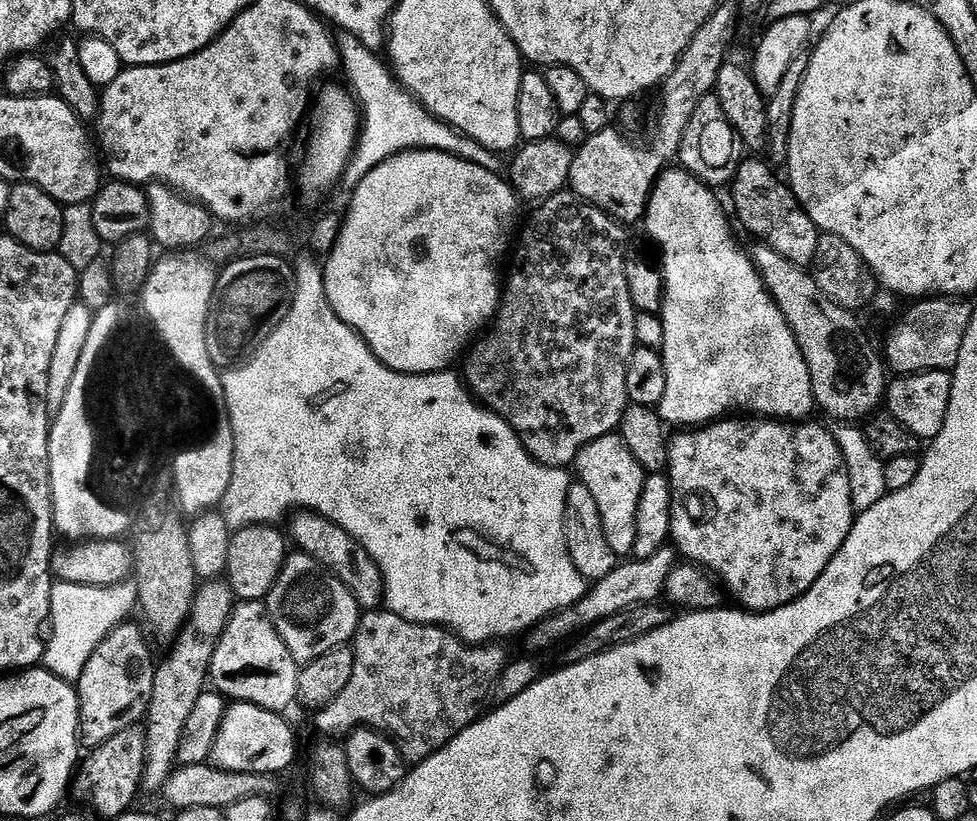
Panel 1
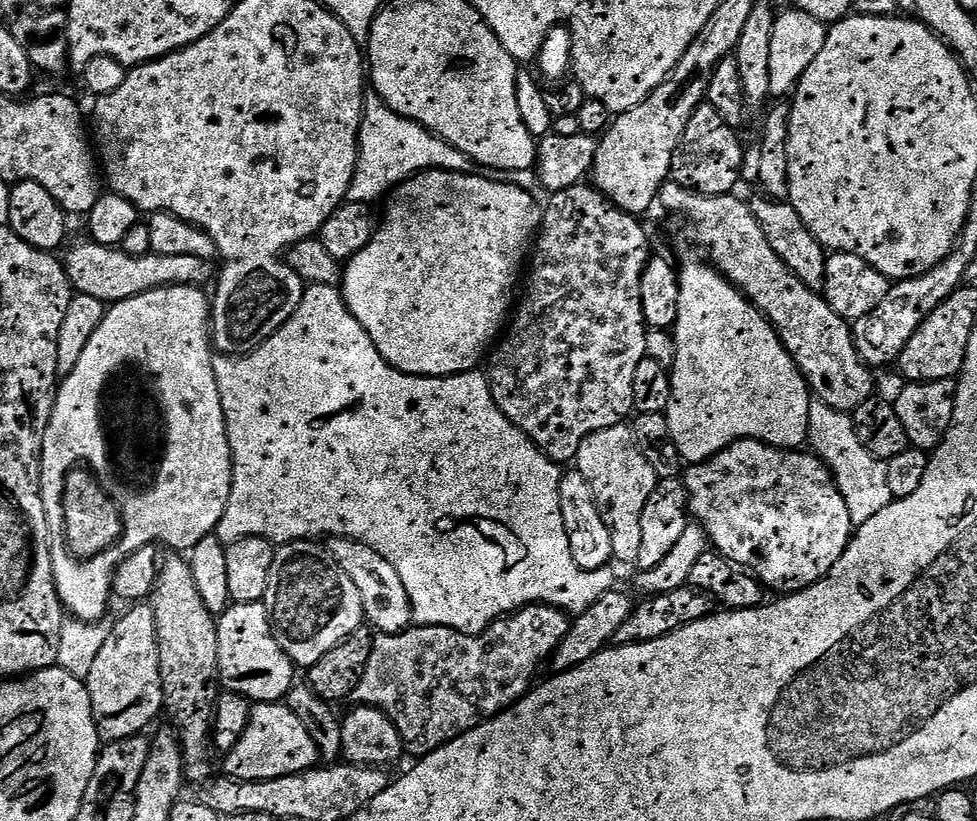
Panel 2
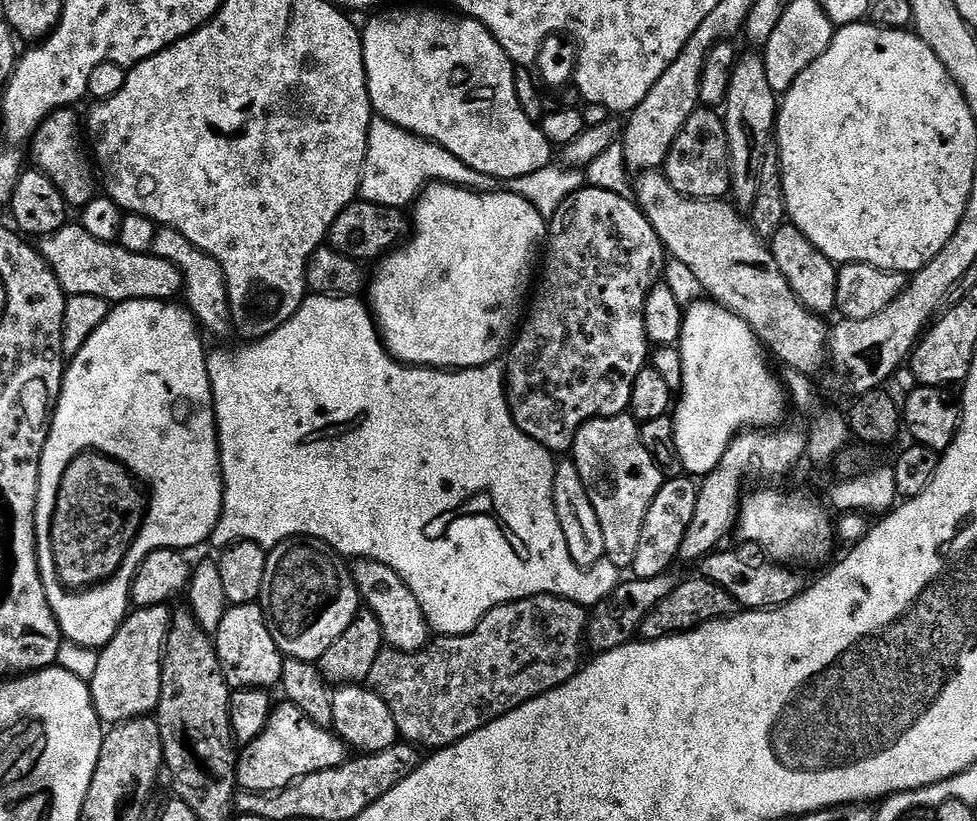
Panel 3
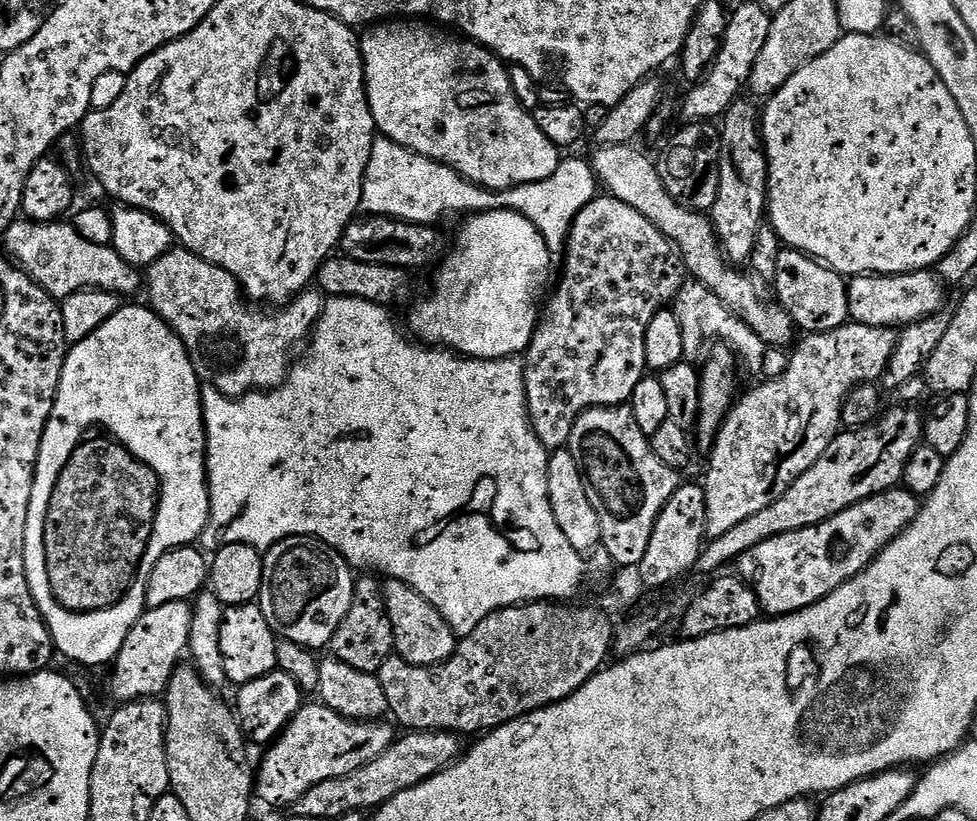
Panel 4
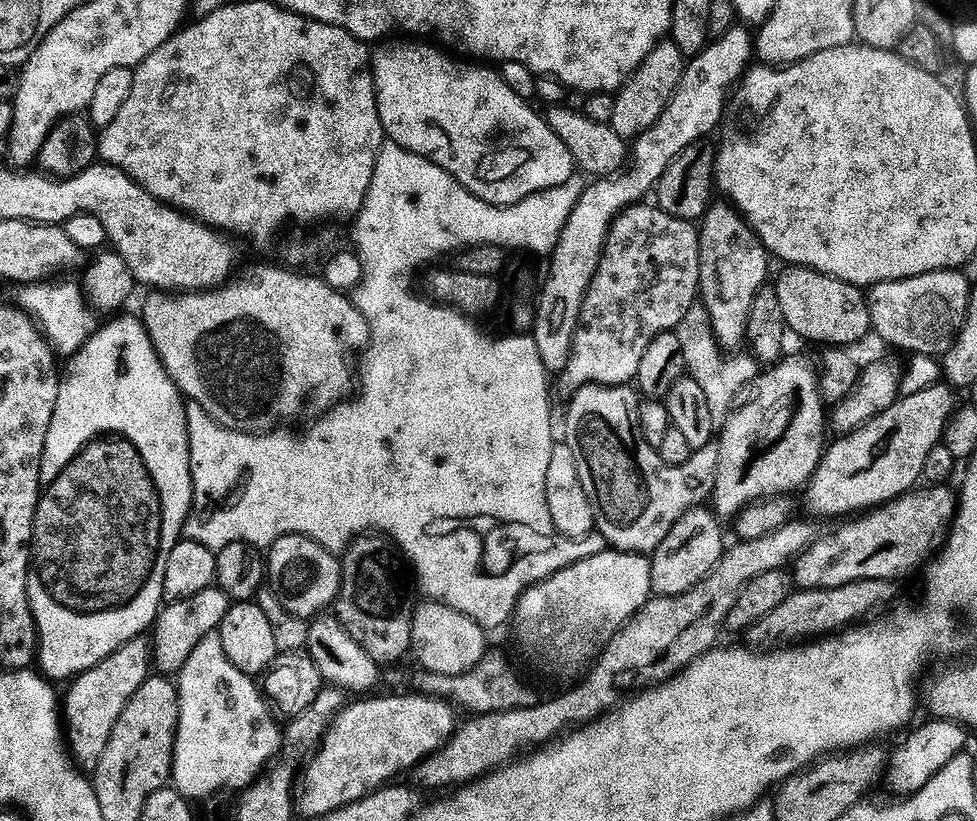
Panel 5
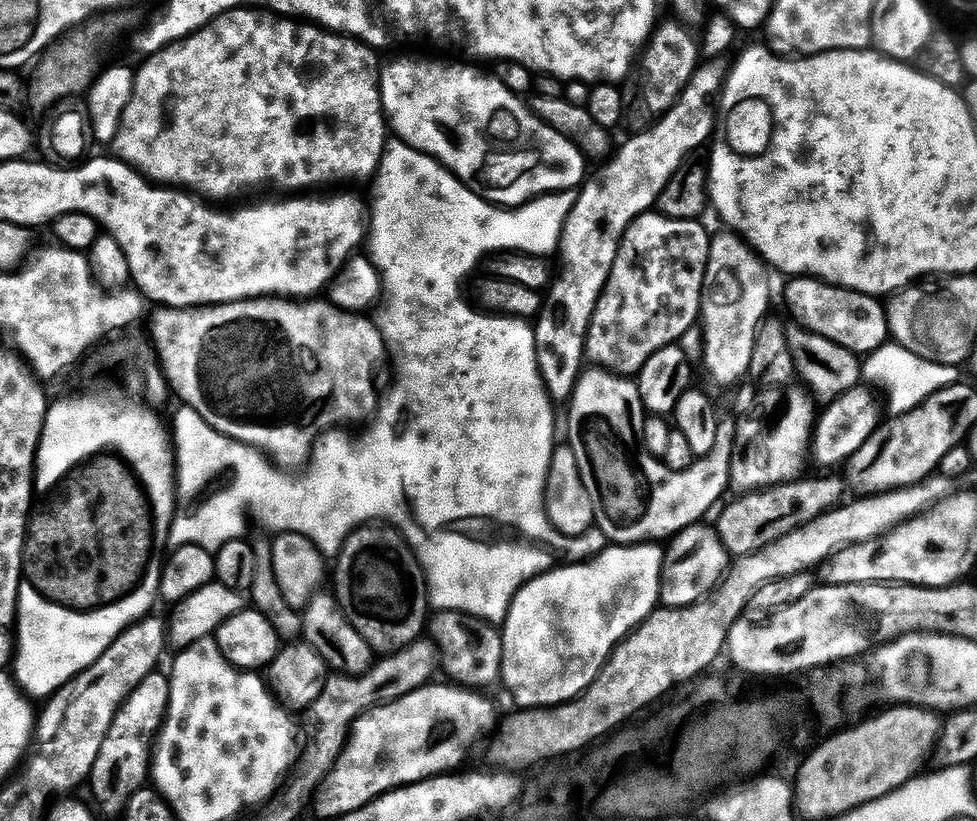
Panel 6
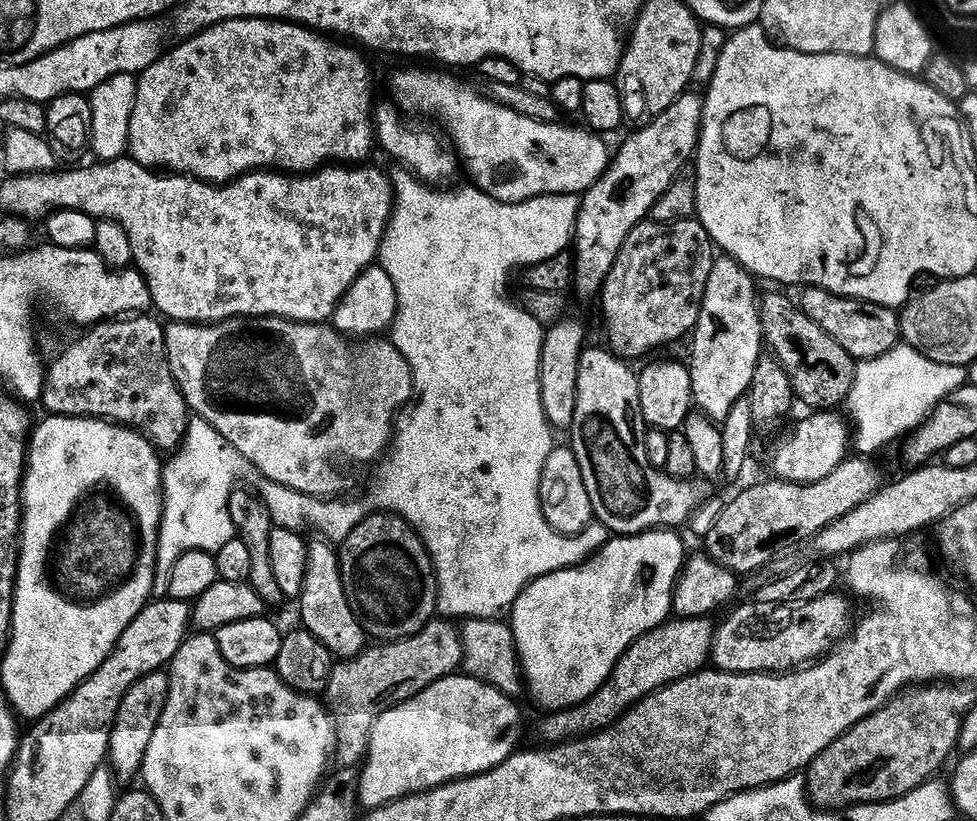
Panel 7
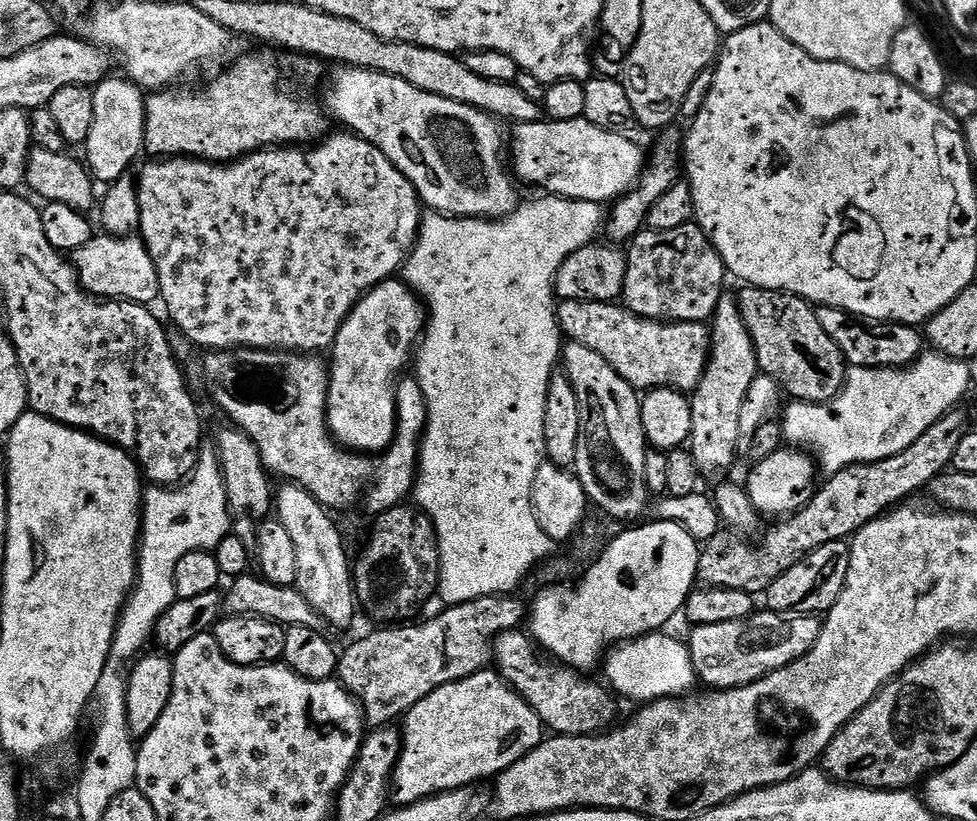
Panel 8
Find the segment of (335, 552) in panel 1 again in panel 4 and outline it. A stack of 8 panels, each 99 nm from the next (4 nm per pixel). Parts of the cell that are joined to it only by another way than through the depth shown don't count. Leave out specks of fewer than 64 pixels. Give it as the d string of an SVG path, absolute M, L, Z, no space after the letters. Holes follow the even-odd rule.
M387 579L384 601L395 636L395 653L412 665L434 666L449 659L457 648L458 637L442 614L410 586L400 580Z

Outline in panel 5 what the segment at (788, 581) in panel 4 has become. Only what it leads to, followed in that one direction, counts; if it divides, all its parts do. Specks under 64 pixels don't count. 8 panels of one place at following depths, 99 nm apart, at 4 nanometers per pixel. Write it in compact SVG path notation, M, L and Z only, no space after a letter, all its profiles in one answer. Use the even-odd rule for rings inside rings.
M932 486L927 489L929 492L905 491L897 500L841 523L844 525L837 532L821 540L820 537L813 539L794 564L798 584L800 579L799 587L813 592L819 588L841 588L859 580L891 582L895 576L904 576L916 567L919 569L929 559L928 551L936 535L940 531L943 533L956 515L958 496L950 489L948 486Z

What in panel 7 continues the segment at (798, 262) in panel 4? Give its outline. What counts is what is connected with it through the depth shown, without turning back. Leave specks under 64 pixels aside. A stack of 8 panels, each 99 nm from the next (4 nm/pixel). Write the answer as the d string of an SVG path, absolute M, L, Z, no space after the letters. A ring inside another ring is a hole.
M804 288L802 294L804 297L799 297L798 303L804 313L857 362L878 358L901 343L900 317L893 309L851 300L848 296L835 296L821 288Z

